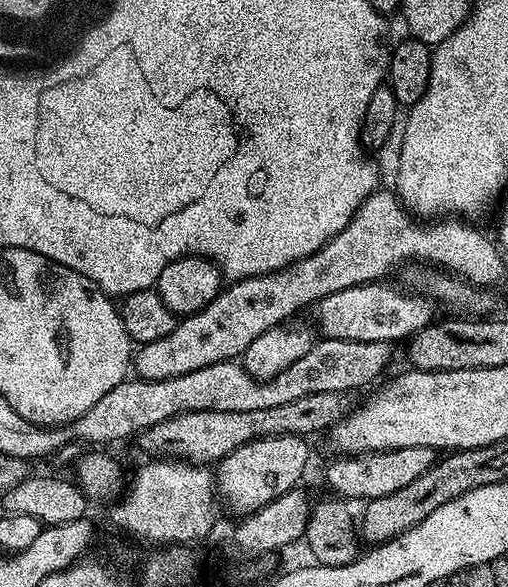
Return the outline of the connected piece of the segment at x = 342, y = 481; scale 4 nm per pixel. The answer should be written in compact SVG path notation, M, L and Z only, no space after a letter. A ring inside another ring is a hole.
M430 446L377 450L353 456L334 456L326 466L326 482L335 490L331 491L343 500L353 500L352 498L369 500L380 496L392 496L392 492L400 492L400 488L412 484L416 476L428 472L428 468L432 468L435 461L436 451Z

